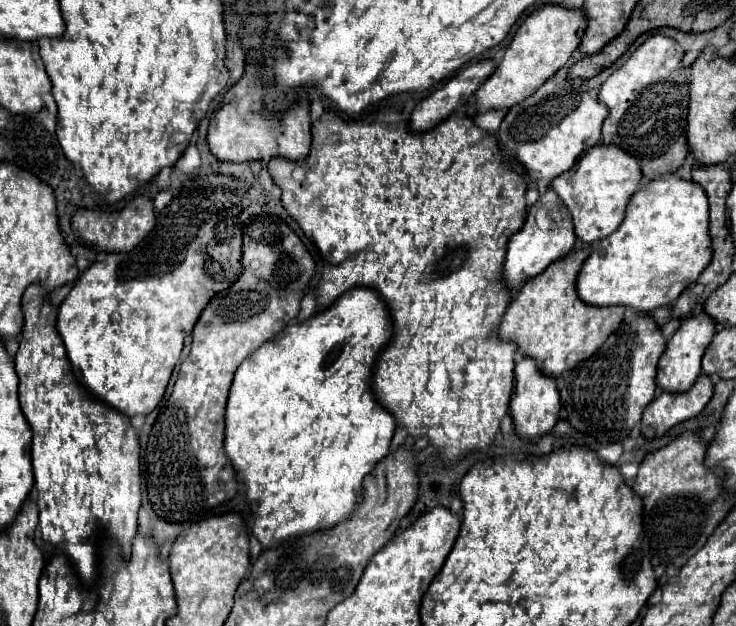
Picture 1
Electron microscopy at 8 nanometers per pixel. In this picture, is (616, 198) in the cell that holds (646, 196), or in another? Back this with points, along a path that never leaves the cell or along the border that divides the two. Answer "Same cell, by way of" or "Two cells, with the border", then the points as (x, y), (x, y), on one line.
Two cells, with the border (592, 246), (602, 238), (613, 234), (620, 227), (625, 218), (625, 207), (628, 205), (629, 199), (636, 190), (639, 190), (644, 181)

